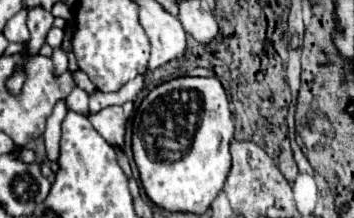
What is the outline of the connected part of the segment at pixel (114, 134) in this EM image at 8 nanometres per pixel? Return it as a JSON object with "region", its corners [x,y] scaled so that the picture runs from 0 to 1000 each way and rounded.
{"region":[[[302,486],[268,523],[246,514],[240,523],[263,587],[319,670],[319,679],[347,679],[353,670],[353,578],[359,541],[347,523],[342,486]]]}

